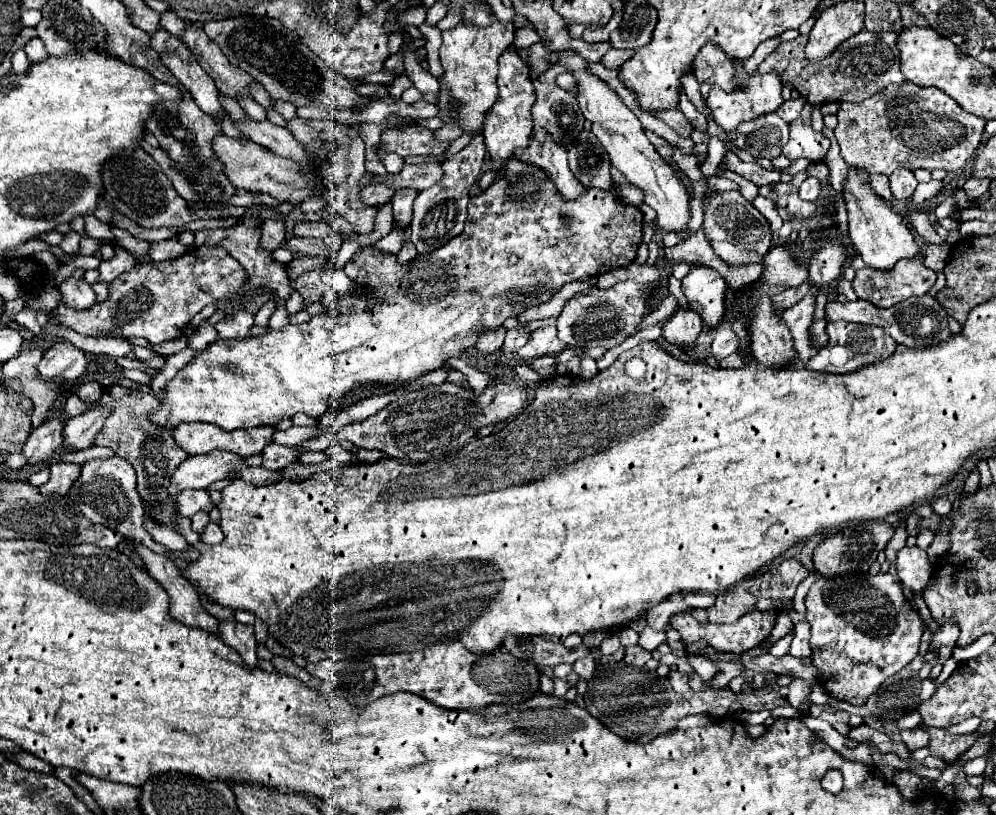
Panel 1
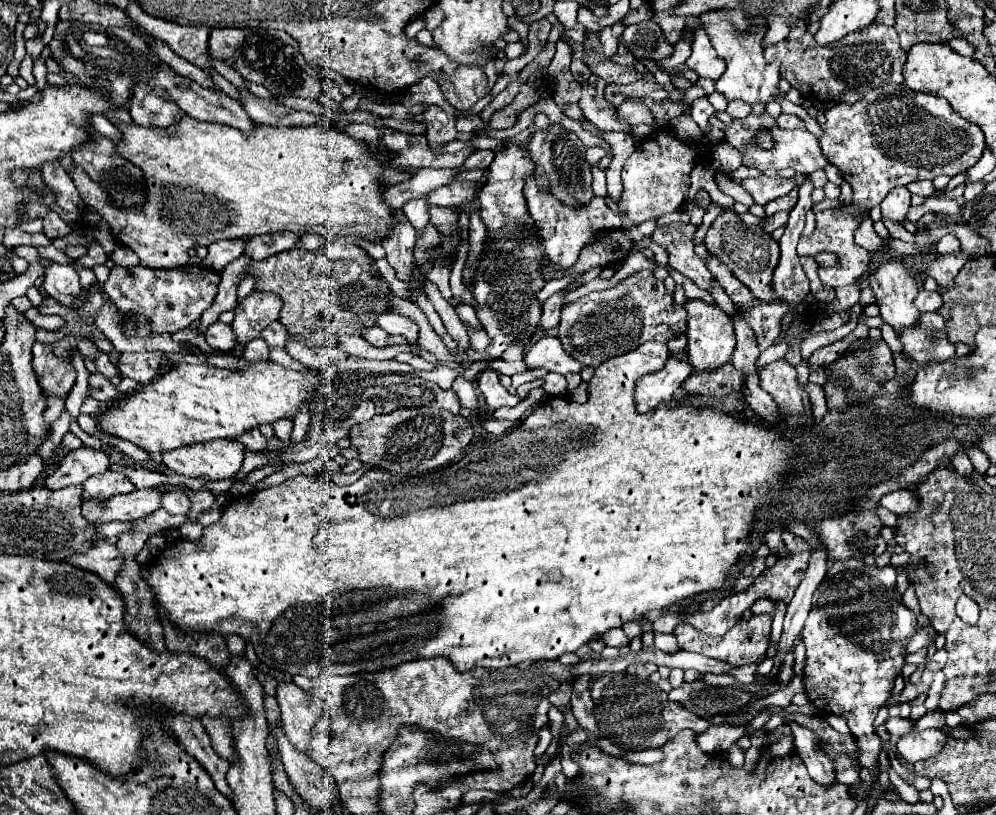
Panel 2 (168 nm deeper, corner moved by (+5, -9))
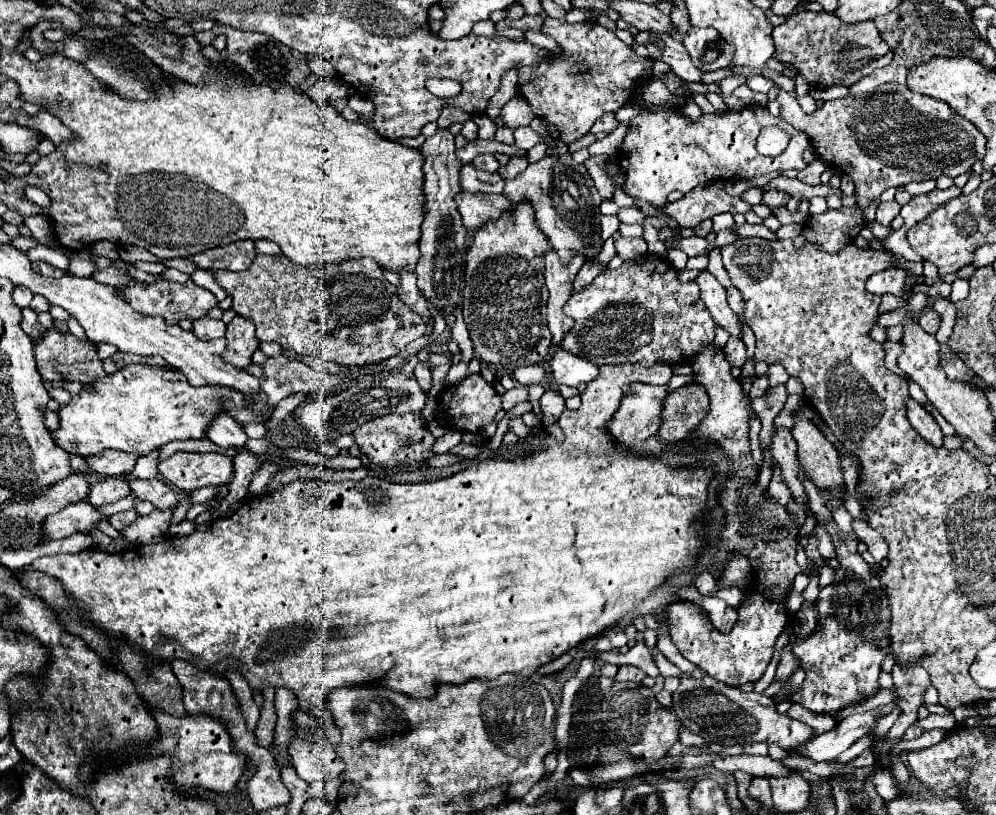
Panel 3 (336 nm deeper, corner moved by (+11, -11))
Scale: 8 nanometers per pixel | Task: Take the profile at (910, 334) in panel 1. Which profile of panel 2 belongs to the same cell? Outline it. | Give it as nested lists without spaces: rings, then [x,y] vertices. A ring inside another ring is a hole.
[[[921,314],[921,326],[907,328],[901,342],[905,356],[921,366],[927,366],[927,362],[945,362],[955,358],[955,344],[949,342],[939,314]]]

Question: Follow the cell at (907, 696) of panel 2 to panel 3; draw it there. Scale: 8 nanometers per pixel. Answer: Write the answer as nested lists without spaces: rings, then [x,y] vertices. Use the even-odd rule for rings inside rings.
[[[863,710],[853,712],[841,722],[837,722],[835,728],[805,744],[805,748],[801,748],[801,754],[815,762],[835,760],[853,742],[857,742],[861,736],[871,732],[877,726],[877,722],[879,722],[879,716],[875,716],[873,712],[863,712]]]

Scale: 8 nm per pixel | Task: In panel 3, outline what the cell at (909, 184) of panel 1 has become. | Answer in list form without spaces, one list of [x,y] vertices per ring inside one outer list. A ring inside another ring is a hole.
[[[891,200],[891,202],[881,202],[879,204],[879,208],[877,208],[877,222],[879,224],[891,224],[891,220],[899,214],[899,210],[901,210],[901,206],[895,202],[895,200]]]

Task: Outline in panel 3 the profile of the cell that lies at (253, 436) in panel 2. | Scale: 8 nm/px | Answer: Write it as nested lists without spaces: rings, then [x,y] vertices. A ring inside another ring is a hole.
[[[229,414],[217,416],[217,420],[213,420],[213,424],[209,426],[207,436],[211,442],[215,442],[223,450],[241,448],[247,442],[247,434],[243,432],[241,424],[237,424],[237,420],[231,418]]]

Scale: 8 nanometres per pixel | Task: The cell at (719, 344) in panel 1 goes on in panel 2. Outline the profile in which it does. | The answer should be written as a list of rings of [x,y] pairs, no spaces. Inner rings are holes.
[[[731,364],[721,366],[715,372],[693,372],[687,382],[683,382],[683,392],[689,396],[727,396],[743,390],[743,372],[735,370]]]

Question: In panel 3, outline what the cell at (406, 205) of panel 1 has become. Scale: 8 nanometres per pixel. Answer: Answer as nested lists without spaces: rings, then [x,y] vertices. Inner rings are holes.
[[[403,268],[399,272],[399,280],[401,280],[401,284],[397,286],[397,294],[399,294],[401,302],[407,304],[419,316],[425,316],[429,310],[427,310],[425,298],[421,296],[421,290],[417,288],[417,276],[415,276],[415,272]]]

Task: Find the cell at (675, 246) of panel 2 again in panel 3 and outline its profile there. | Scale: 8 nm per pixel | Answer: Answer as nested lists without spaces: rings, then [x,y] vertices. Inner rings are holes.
[[[703,270],[703,272],[699,272],[699,276],[695,278],[695,284],[701,288],[701,300],[705,302],[707,310],[711,312],[715,324],[719,324],[721,328],[725,328],[729,334],[741,338],[739,318],[731,312],[731,308],[729,308],[729,304],[727,304],[727,292],[725,292],[725,288],[717,282],[717,278],[715,278],[713,274],[709,274],[707,270]]]

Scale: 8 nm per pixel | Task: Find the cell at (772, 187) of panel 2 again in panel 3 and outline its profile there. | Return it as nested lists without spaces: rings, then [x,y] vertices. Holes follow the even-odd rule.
[[[779,176],[779,178],[773,178],[769,180],[765,186],[761,186],[763,192],[769,192],[769,190],[781,190],[797,200],[807,200],[807,198],[813,198],[813,196],[829,196],[829,194],[839,194],[841,196],[841,190],[833,190],[829,184],[819,184],[819,186],[807,186],[803,184],[801,180],[797,178],[787,178],[787,176]]]

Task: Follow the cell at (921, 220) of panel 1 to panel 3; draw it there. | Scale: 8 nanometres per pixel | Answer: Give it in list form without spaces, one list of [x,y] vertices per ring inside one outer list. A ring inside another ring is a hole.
[[[937,296],[937,298],[933,298],[933,304],[931,306],[941,316],[941,326],[939,326],[937,334],[935,334],[935,338],[943,344],[943,342],[947,342],[947,336],[951,334],[953,324],[955,324],[955,304],[951,302],[951,298]]]

